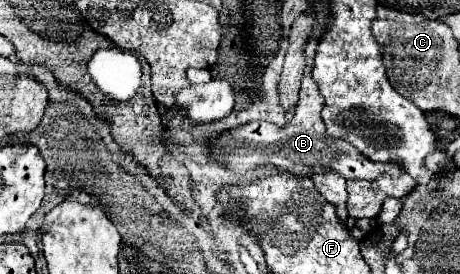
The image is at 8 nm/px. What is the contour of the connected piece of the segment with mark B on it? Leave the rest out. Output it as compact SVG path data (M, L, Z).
M304 69L302 77L302 89L300 89L300 101L296 105L296 113L288 127L276 127L266 121L254 121L248 123L236 131L220 135L214 145L212 153L218 161L226 163L236 173L250 173L256 171L260 165L270 165L272 171L284 171L292 175L304 175L310 177L314 173L324 171L336 171L342 173L344 179L376 179L382 173L388 175L400 175L402 167L396 163L372 163L366 157L358 155L358 151L346 143L344 139L334 139L324 131L324 123L320 119L320 111L324 107L324 99L312 79L312 69Z

